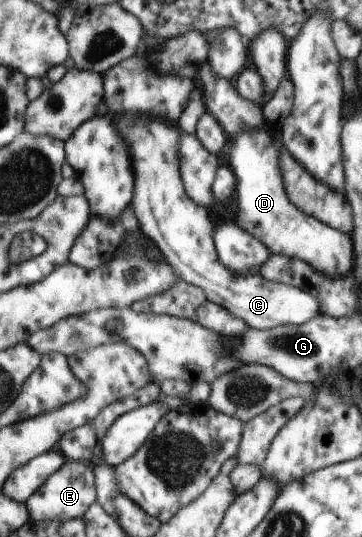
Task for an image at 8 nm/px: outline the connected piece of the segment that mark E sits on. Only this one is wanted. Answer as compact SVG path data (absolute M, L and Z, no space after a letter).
M68 459L25 501L25 504L34 521L64 521L82 518L96 501L97 488L93 465L88 466L84 462Z

